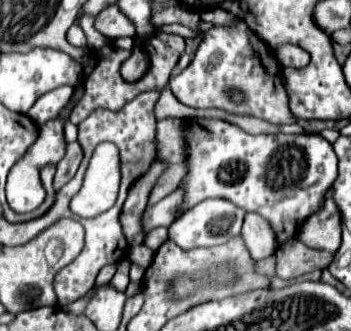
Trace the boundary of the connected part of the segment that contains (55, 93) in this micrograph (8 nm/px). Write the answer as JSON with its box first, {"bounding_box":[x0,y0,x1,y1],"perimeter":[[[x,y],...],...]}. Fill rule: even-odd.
{"bounding_box":[27,86,73,126],"perimeter":[[[63,86],[57,90],[51,90],[47,94],[43,94],[27,112],[27,116],[31,120],[35,120],[37,126],[43,126],[47,120],[53,120],[59,116],[61,108],[71,100],[73,96],[73,88],[71,86]]]}

